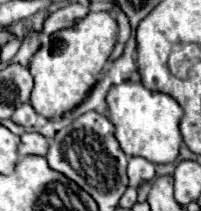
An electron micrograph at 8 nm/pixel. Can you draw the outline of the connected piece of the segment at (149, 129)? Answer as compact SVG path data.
M124 82L110 88L106 102L110 120L116 126L116 140L126 156L142 156L154 164L168 164L178 158L182 144L178 124L184 112L172 96L146 90L138 82Z

